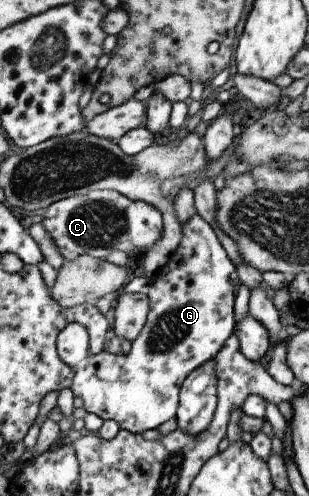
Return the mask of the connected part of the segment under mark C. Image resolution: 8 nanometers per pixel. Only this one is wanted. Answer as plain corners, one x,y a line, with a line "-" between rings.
114,190
88,191
58,200
44,209
42,228
48,232
54,248
65,261
88,255
104,259
112,250
129,252
134,248
147,250
160,240
163,222
160,212
152,204
128,200

